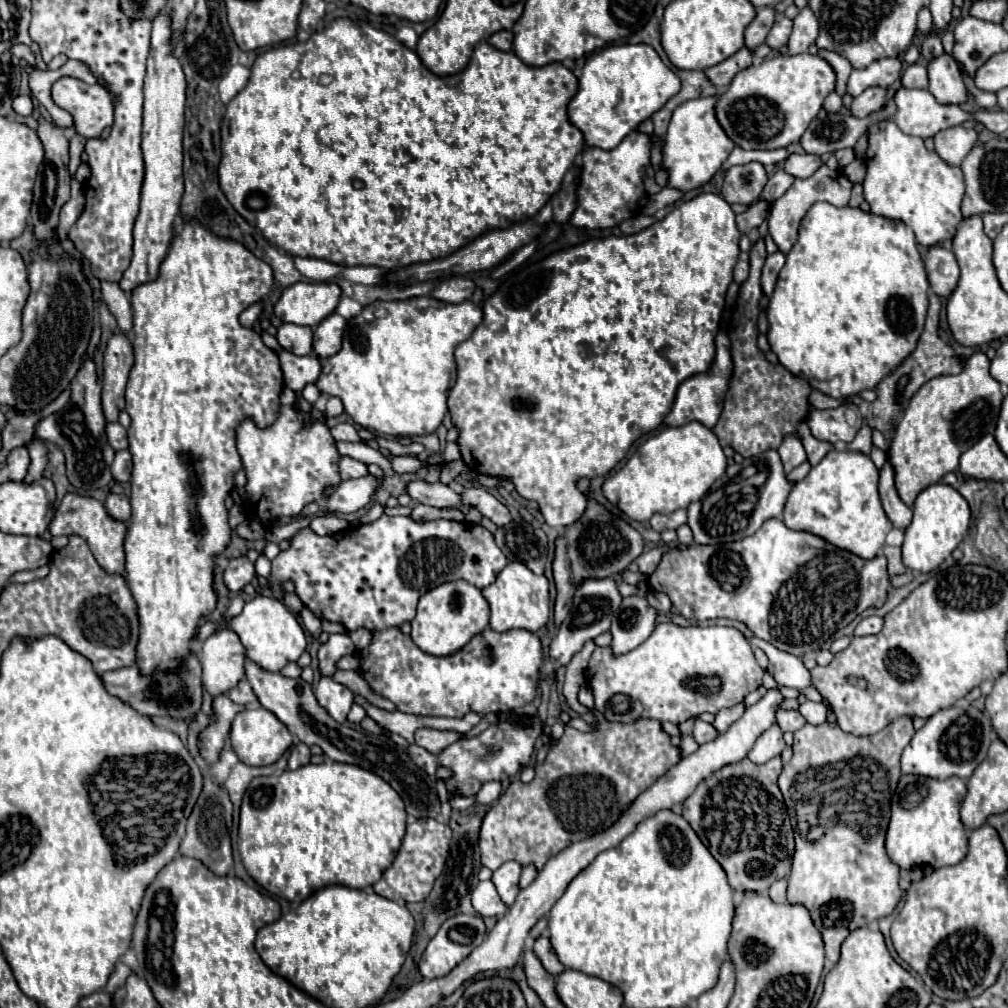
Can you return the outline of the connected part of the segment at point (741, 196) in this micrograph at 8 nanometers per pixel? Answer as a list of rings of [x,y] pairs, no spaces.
[[[748,163],[748,165],[734,165],[728,169],[722,185],[722,197],[728,203],[744,203],[750,205],[760,195],[760,183],[762,189],[768,181],[766,169],[760,163]]]

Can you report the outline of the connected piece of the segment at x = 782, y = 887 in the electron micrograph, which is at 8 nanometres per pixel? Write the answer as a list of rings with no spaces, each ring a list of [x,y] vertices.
[[[780,879],[770,887],[770,899],[774,903],[784,903],[786,901],[786,881]]]

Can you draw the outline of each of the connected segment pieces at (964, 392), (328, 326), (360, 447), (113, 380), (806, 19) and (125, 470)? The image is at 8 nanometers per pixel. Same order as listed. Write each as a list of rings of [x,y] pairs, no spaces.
[[[982,351],[966,361],[960,375],[934,377],[912,395],[886,451],[888,463],[894,467],[896,491],[908,507],[922,489],[956,471],[960,455],[978,443],[982,435],[994,433],[1000,405],[1000,383],[990,377],[990,361]]]
[[[336,313],[326,317],[314,329],[314,355],[318,355],[320,359],[326,359],[326,357],[338,353],[338,349],[342,345],[344,325],[346,325],[346,321]]]
[[[338,441],[336,443],[336,449],[340,455],[348,455],[352,459],[358,459],[362,463],[376,463],[386,477],[392,477],[394,475],[394,469],[392,469],[392,463],[386,455],[382,455],[378,449],[372,449],[370,445],[366,443],[346,443],[346,441]]]
[[[122,333],[110,337],[104,353],[102,373],[102,409],[106,421],[118,421],[118,413],[124,409],[124,389],[134,367],[134,355],[130,339]]]
[[[804,7],[800,11],[800,15],[794,19],[794,29],[788,41],[788,55],[798,55],[798,53],[806,53],[808,47],[816,41],[818,37],[818,19],[814,17],[814,13]]]
[[[118,451],[112,463],[112,477],[118,483],[128,483],[130,479],[130,471],[132,471],[132,455],[130,451]]]

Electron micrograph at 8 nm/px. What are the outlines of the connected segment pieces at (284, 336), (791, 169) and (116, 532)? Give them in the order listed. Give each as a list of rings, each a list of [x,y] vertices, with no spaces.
[[[284,323],[278,327],[276,339],[282,349],[294,351],[294,355],[310,355],[312,353],[312,329],[310,327]]]
[[[792,153],[788,155],[788,159],[782,163],[782,171],[796,177],[796,179],[804,179],[810,177],[818,167],[820,167],[820,157],[818,155],[808,155],[808,153]]]
[[[66,493],[60,507],[56,509],[56,515],[50,523],[50,533],[52,537],[58,535],[78,535],[82,537],[88,545],[90,551],[94,553],[96,561],[108,571],[108,573],[124,573],[124,535],[126,535],[126,525],[122,521],[112,519],[104,505],[92,497],[78,495],[78,493]]]

